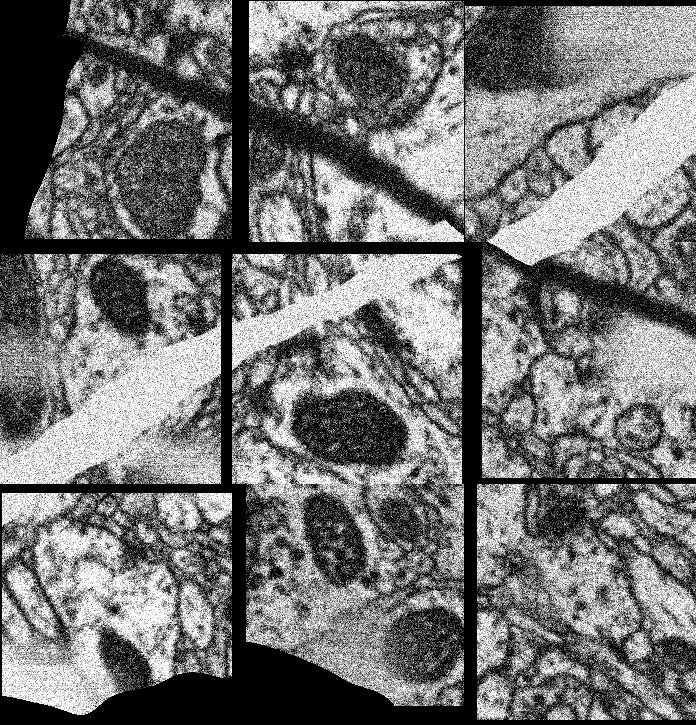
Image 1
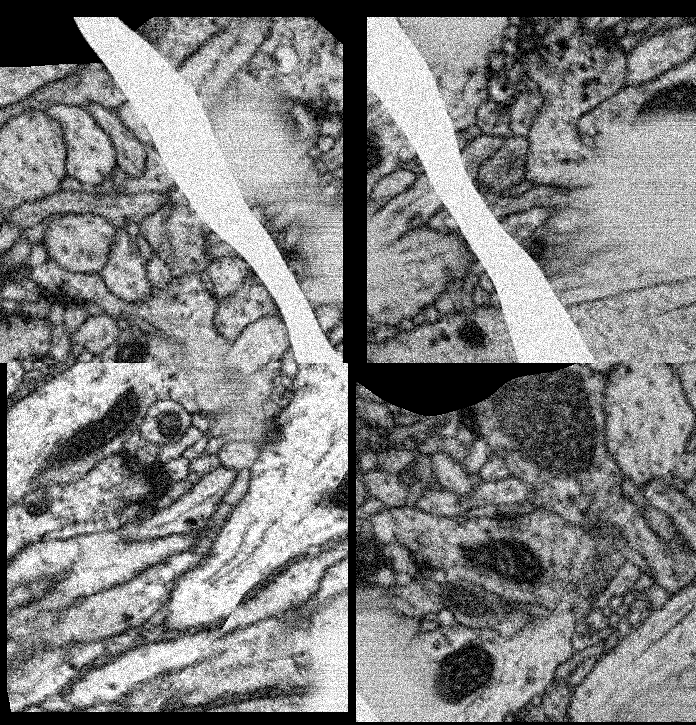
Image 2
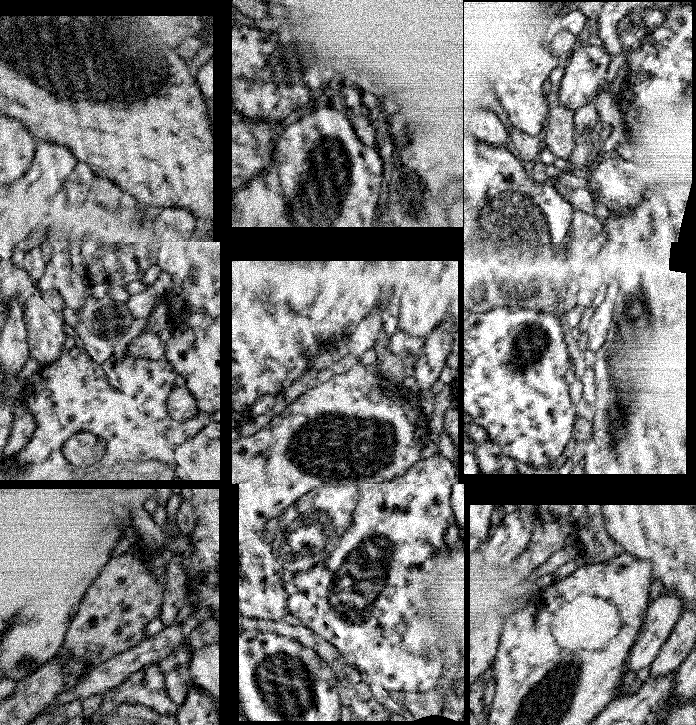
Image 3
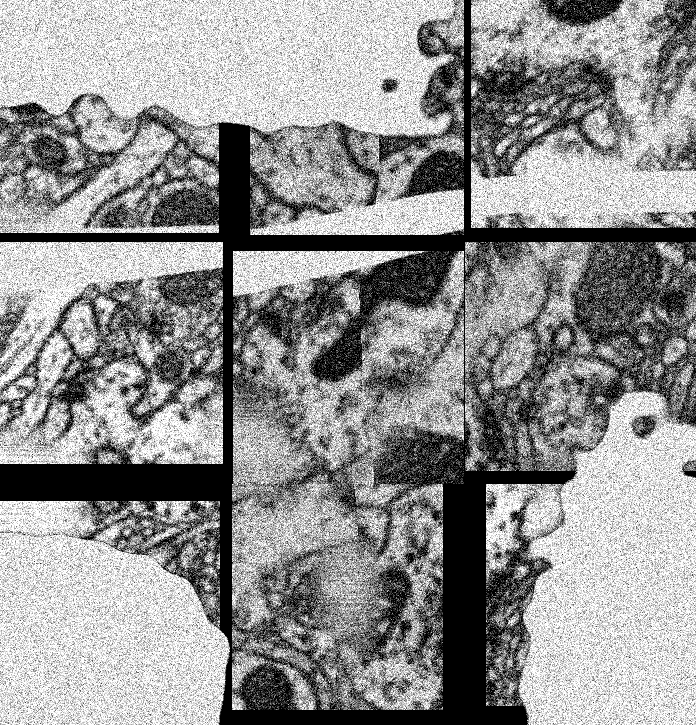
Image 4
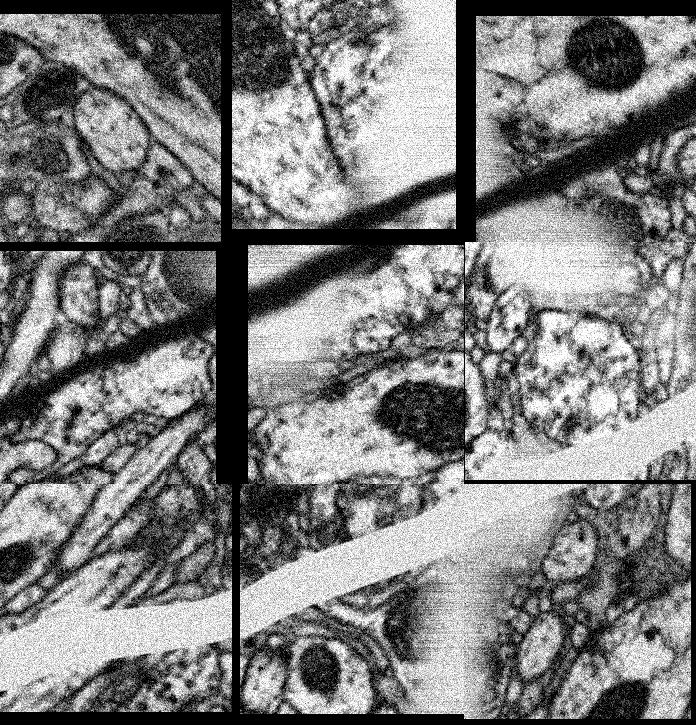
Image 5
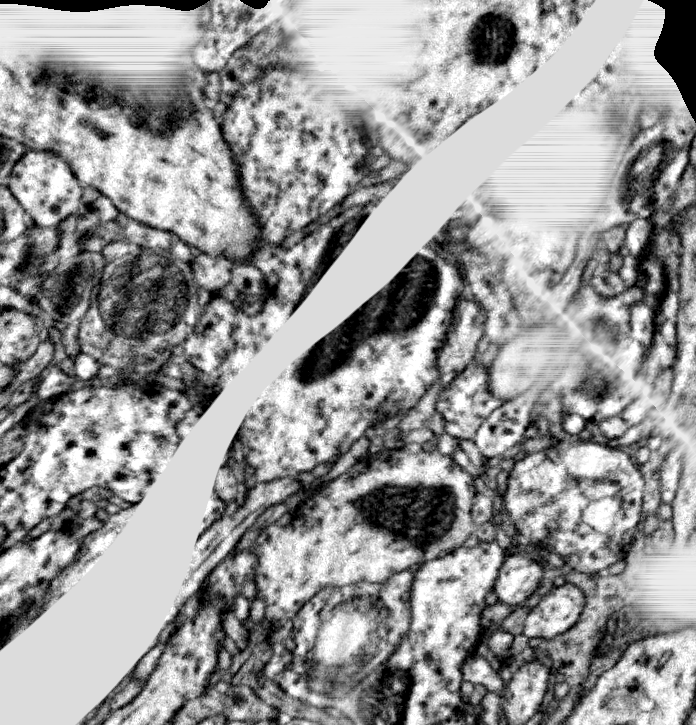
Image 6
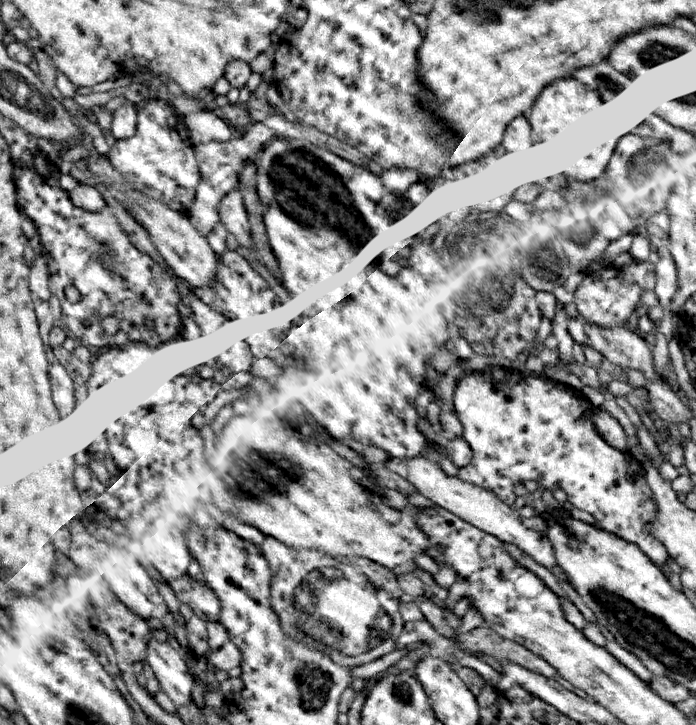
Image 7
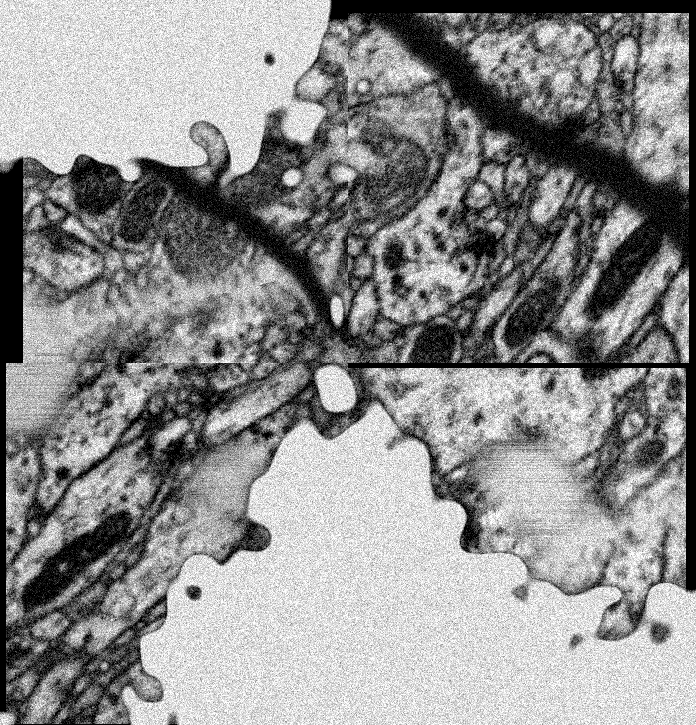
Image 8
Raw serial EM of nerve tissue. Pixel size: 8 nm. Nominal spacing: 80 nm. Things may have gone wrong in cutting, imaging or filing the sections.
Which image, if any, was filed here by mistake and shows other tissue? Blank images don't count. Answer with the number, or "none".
2

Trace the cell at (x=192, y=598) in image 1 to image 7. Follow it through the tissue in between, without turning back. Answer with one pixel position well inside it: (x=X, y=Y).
(x=176, y=678)

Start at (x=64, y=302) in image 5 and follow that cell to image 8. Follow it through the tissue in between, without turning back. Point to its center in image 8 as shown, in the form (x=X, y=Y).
(x=65, y=262)

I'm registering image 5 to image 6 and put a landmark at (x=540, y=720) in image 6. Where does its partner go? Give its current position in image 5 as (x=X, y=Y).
(x=558, y=665)

